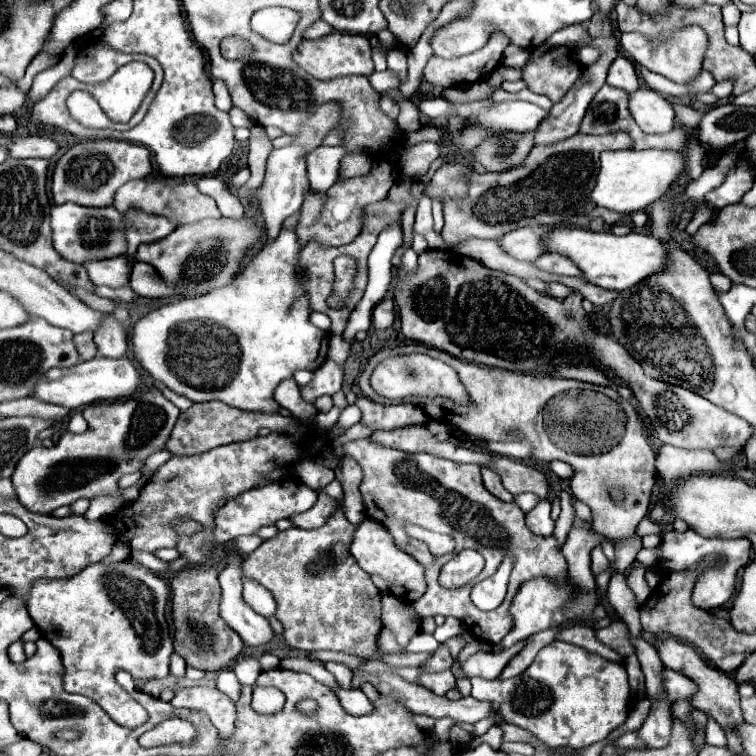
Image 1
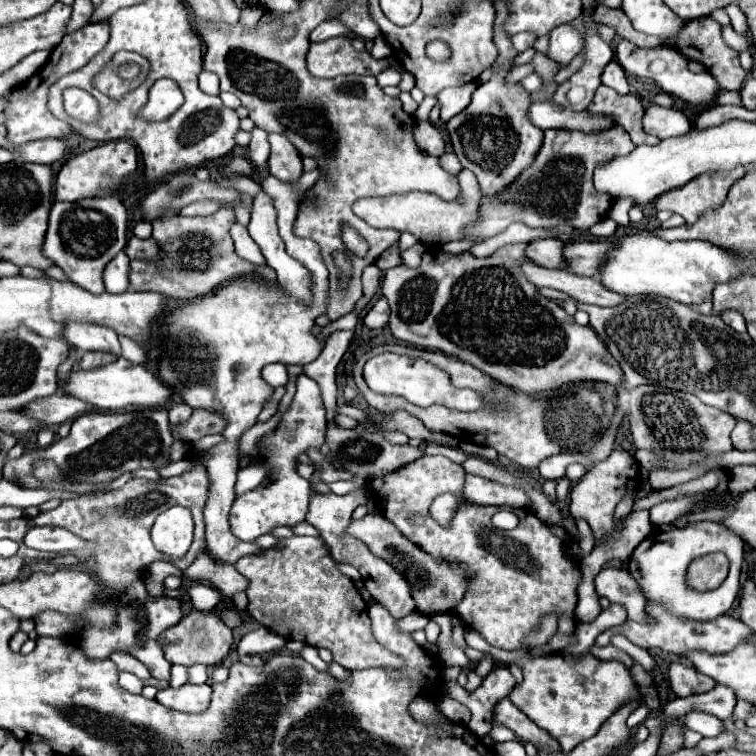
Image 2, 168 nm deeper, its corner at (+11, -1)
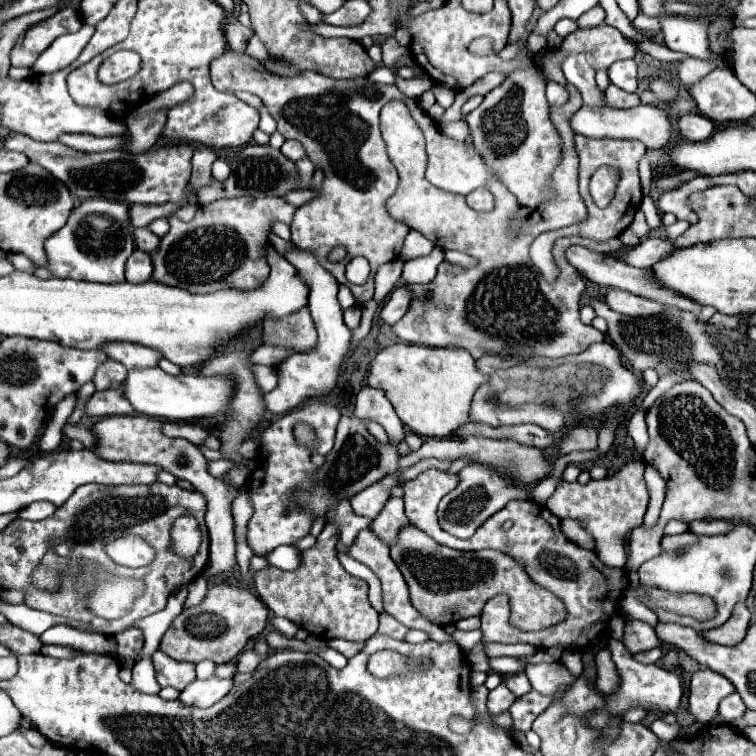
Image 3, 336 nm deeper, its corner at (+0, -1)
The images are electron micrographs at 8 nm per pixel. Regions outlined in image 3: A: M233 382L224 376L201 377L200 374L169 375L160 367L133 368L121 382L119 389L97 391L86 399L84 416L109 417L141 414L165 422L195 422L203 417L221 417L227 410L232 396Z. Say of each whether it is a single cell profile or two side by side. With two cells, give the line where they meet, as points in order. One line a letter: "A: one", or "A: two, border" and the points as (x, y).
A: two, border (121, 388), (122, 395), (135, 413)

